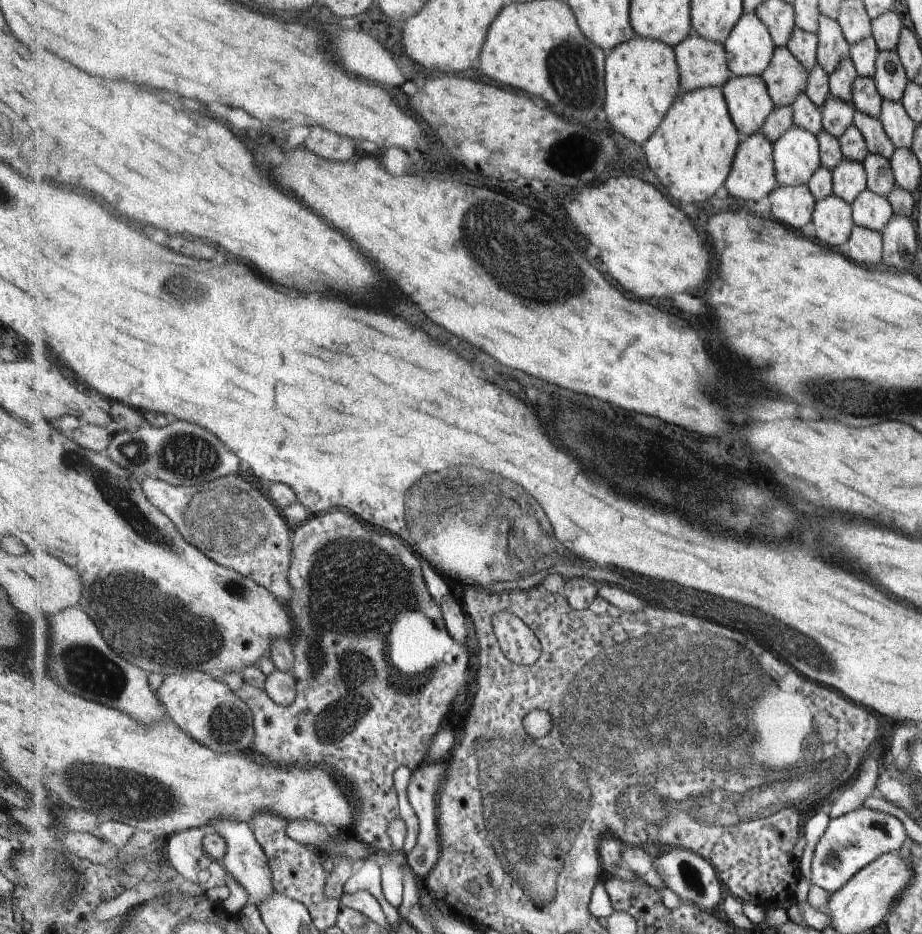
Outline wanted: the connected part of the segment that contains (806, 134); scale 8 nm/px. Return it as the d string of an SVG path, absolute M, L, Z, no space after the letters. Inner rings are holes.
M794 125L774 143L774 160L780 186L808 185L822 166L819 136Z

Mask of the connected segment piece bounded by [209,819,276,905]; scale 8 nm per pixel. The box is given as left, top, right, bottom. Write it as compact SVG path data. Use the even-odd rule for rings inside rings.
M221 819L209 827L213 831L219 831L228 840L228 851L222 862L228 868L231 877L246 890L247 902L261 905L267 899L271 899L276 894L275 888L273 888L273 872L271 872L269 858L267 858L263 846L257 842L252 826L241 821Z

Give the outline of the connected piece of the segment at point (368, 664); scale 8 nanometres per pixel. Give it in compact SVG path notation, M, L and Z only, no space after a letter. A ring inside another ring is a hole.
M333 510L327 514L313 515L307 523L294 528L292 543L292 568L289 578L294 588L294 597L287 606L290 608L293 623L296 624L296 632L291 641L296 658L293 675L298 680L298 695L291 706L277 704L266 690L254 687L249 683L237 692L251 708L254 714L256 738L253 742L252 752L261 760L276 765L317 765L327 767L335 776L341 778L346 785L349 798L353 798L353 806L356 808L355 824L351 828L357 838L364 840L370 847L377 850L383 858L392 855L394 844L389 827L392 822L401 817L400 798L396 789L395 774L400 766L408 766L415 772L420 765L428 762L428 753L438 732L446 722L447 714L453 706L453 700L457 698L459 690L465 686L467 678L465 672L469 670L468 647L458 643L447 630L443 618L442 606L430 594L423 574L423 561L407 541L395 534L377 534L381 528L373 528L371 524L363 522L361 518L343 512Z

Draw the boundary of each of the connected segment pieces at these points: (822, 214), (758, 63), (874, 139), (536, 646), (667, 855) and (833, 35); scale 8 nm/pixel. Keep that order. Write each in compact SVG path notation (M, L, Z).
M835 194L817 201L812 222L816 238L842 249L846 248L856 226L852 205Z
M744 13L724 45L729 66L737 77L763 76L777 47L772 32L755 13Z
M859 110L854 114L854 125L861 129L870 153L881 155L889 160L895 152L895 146L889 140L878 118Z
M513 611L494 614L494 632L503 652L520 665L535 664L542 655L542 644L537 633Z
M676 846L660 851L660 854L653 858L653 866L656 866L663 877L665 887L669 888L682 903L699 905L703 909L720 909L725 896L715 865L707 857L690 848Z
M823 14L820 18L820 31L817 35L820 38L818 63L831 76L845 59L851 57L851 44L839 21Z

